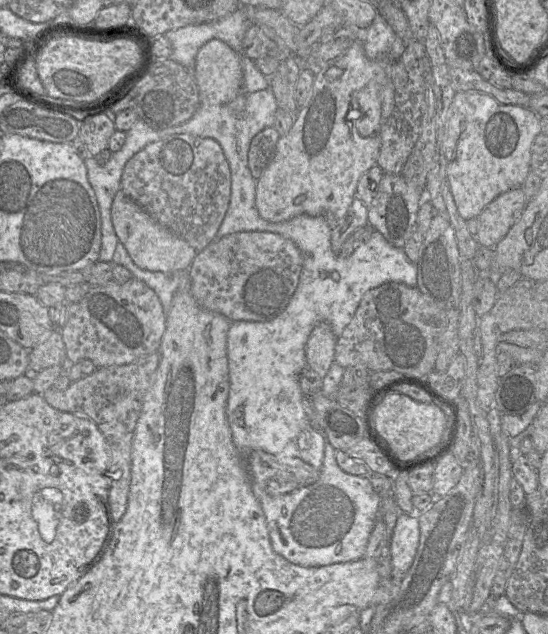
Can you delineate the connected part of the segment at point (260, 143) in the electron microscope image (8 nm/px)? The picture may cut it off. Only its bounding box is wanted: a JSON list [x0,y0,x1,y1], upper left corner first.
[248,126,279,180]

